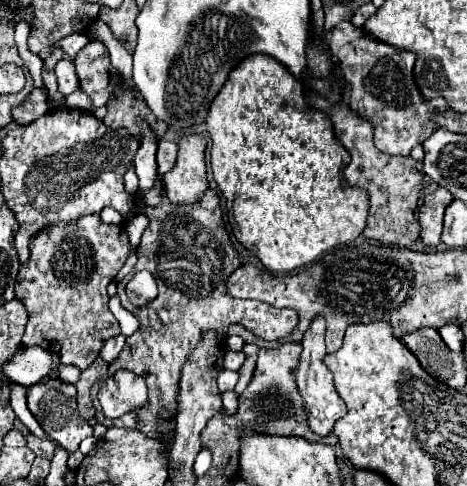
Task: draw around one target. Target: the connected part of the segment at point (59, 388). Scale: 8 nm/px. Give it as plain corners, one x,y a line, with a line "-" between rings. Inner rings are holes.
47,380
45,384
33,384
27,388
27,406
31,414
41,424
43,432
61,448
65,448
69,454
77,452
79,442
93,434
93,428
79,416
77,402
75,402
75,388
69,382
63,380

